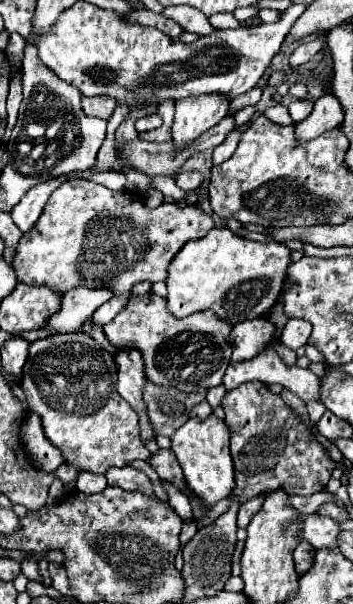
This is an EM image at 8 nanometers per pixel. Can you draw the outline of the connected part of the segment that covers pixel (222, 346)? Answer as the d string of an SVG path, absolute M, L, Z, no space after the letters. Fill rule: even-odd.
M153 292L131 296L127 306L103 328L115 348L137 348L145 360L147 380L159 386L173 386L191 394L199 388L219 386L229 366L229 324L213 320L213 312L197 312L189 318L175 318L165 310L165 300Z

